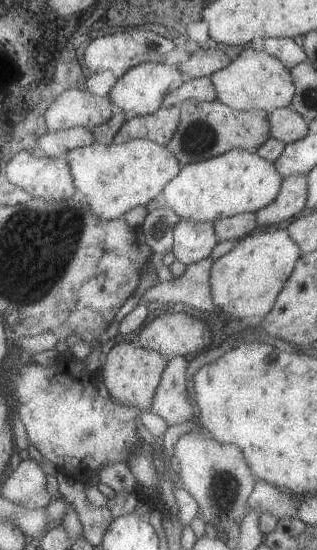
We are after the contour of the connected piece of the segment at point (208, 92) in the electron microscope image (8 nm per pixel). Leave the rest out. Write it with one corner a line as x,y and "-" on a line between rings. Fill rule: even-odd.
212,77
196,78
183,83
176,92
168,96
167,106
182,106
189,99
214,103
220,100
220,92

